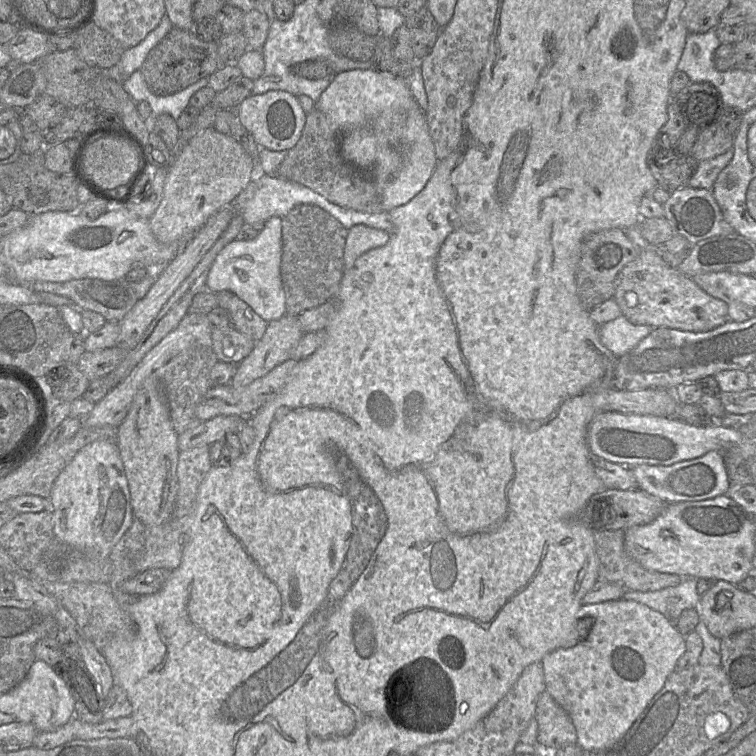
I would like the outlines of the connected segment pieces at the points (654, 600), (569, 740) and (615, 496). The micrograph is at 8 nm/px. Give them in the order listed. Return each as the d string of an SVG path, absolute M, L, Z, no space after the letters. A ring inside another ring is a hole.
M684 579L677 586L653 592L627 591L623 598L644 604L674 622L684 610L695 608L699 602L698 580Z
M547 690L538 698L534 718L538 723L537 741L542 745L558 749L577 744L577 732L570 716Z
M607 488L590 498L586 506L568 522L582 523L592 530L626 530L633 526L651 523L664 509L666 502L640 489L619 490Z

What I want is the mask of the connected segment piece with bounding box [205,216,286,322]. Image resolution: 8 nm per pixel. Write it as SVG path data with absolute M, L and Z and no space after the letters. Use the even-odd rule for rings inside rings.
M269 218L259 235L252 240L235 239L216 256L206 279L206 287L212 292L230 291L245 301L265 321L278 320L286 314L285 292L280 276L282 257L281 218Z

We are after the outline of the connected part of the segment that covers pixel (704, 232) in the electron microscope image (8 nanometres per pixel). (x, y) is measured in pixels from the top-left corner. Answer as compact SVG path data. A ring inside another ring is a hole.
M683 187L670 194L663 205L664 218L673 226L676 235L686 238L691 244L721 235L734 232L731 225L725 220L723 213L715 200L712 190Z

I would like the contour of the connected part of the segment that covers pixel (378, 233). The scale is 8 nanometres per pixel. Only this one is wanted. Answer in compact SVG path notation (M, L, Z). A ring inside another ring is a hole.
M360 224L350 228L344 248L344 271L351 268L362 254L386 245L389 240L389 233L381 229Z

